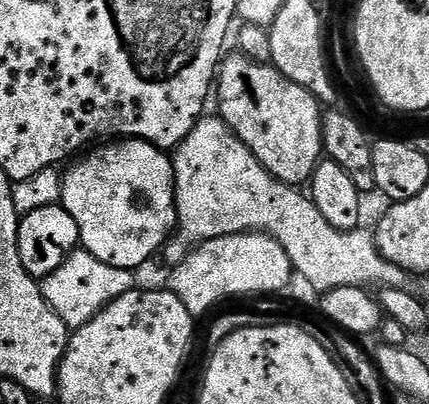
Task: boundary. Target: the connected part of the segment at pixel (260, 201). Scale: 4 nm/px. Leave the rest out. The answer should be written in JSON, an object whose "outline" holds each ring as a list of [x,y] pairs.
{"outline":[[[204,117],[191,130],[189,135],[179,143],[173,152],[173,166],[175,169],[175,224],[170,239],[163,245],[161,259],[168,265],[181,263],[183,258],[200,247],[205,241],[225,237],[226,235],[240,235],[246,231],[257,231],[261,235],[273,237],[287,251],[294,274],[299,275],[318,293],[326,293],[342,287],[361,287],[364,289],[378,289],[392,287],[393,289],[408,290],[412,286],[412,276],[397,265],[393,265],[379,252],[375,244],[374,234],[370,230],[356,229],[342,231],[333,229],[317,205],[306,194],[303,195],[298,186],[283,183],[273,177],[253,157],[253,153],[239,138],[232,133],[227,124],[218,117]]]}

